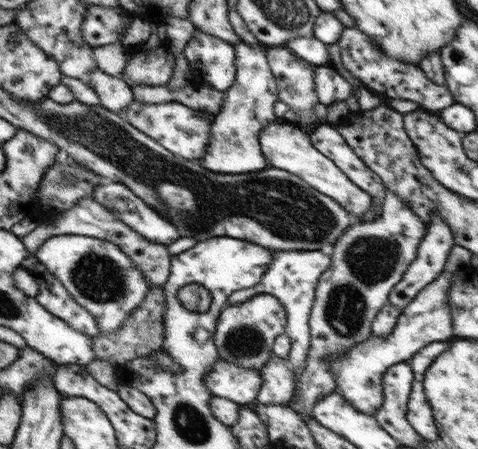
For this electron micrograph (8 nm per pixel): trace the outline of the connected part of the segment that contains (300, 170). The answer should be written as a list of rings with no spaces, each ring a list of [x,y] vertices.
[[[276,120],[269,123],[259,134],[261,150],[271,167],[290,172],[304,180],[303,182],[307,182],[317,192],[333,198],[347,212],[350,212],[353,222],[350,226],[355,225],[355,223],[368,222],[368,210],[372,206],[373,198],[351,182],[349,177],[341,172],[341,169],[328,156],[321,154],[311,143],[308,133],[303,132],[294,124]]]

